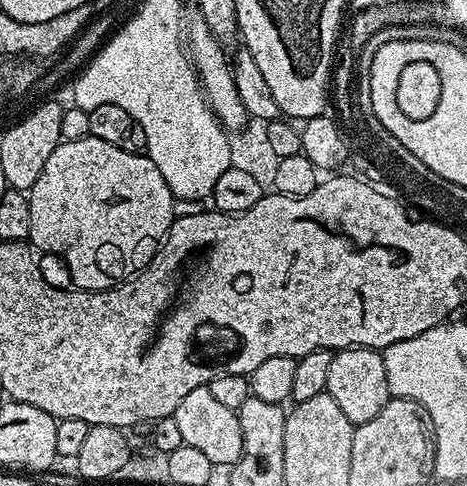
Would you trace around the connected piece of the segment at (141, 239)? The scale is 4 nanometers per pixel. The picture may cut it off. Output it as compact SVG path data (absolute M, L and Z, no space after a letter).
M91 137L78 141L65 139L57 145L54 153L50 153L46 166L42 168L42 174L38 177L38 181L34 181L34 185L26 194L30 201L30 233L28 239L31 246L37 252L49 251L50 254L64 259L65 265L68 266L68 275L72 278L71 286L82 291L105 291L118 286L119 283L125 283L133 275L143 271L148 262L155 257L156 252L159 251L164 236L172 228L174 218L172 213L174 196L170 185L166 185L166 177L162 177L162 173L158 173L158 165L154 165L154 161L150 161L147 154L126 153L122 149L116 148L115 145L106 145L106 141L98 141Z

